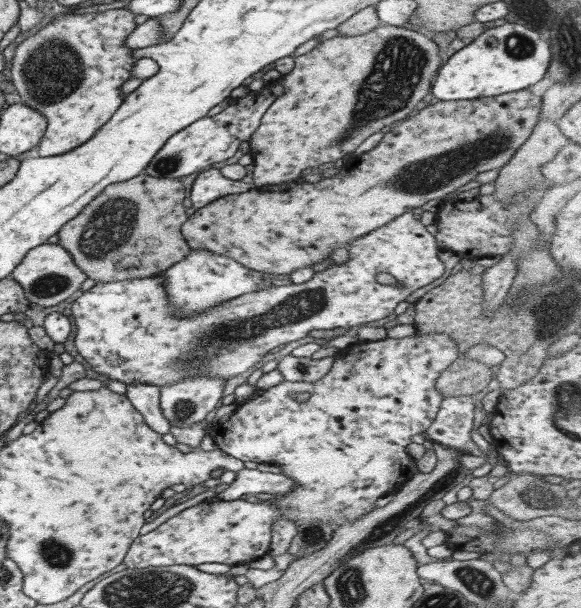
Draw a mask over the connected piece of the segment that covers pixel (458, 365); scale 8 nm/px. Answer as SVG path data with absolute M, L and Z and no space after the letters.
M459 356L435 379L435 389L443 397L473 395L485 388L493 377L489 366L477 360Z

